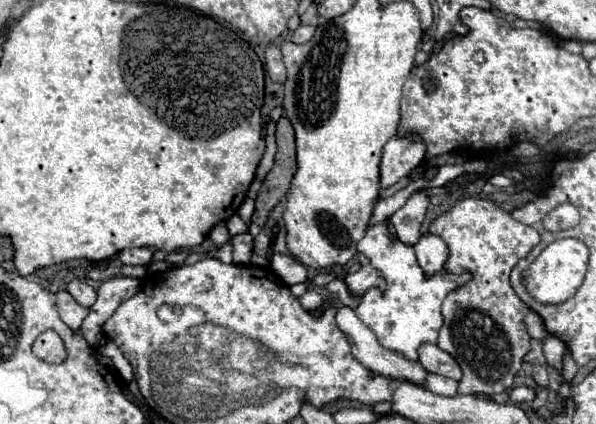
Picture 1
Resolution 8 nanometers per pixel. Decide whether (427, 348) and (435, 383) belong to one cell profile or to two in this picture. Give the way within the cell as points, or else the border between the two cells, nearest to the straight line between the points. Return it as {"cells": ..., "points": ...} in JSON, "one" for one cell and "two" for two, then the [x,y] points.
{"cells":"two","points":[[427,372],[436,375],[441,375],[442,377],[447,377],[448,379],[453,379],[454,381],[458,382]]}

